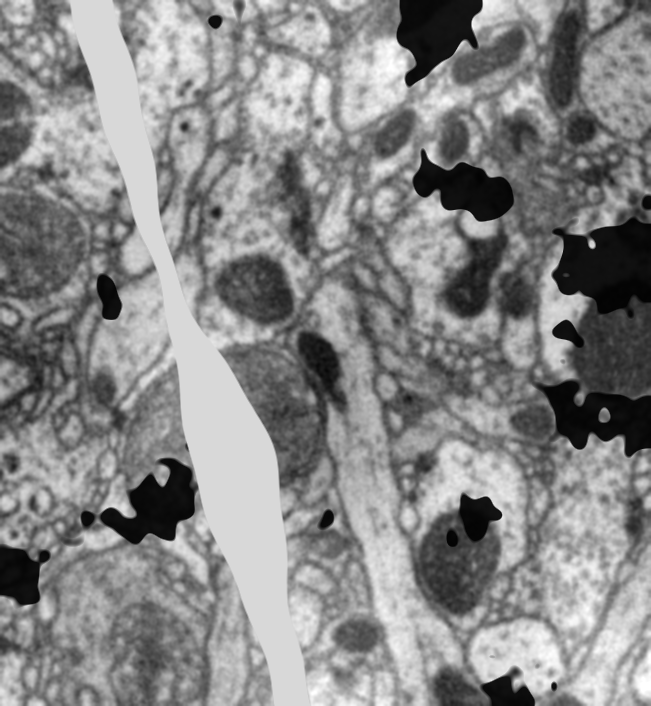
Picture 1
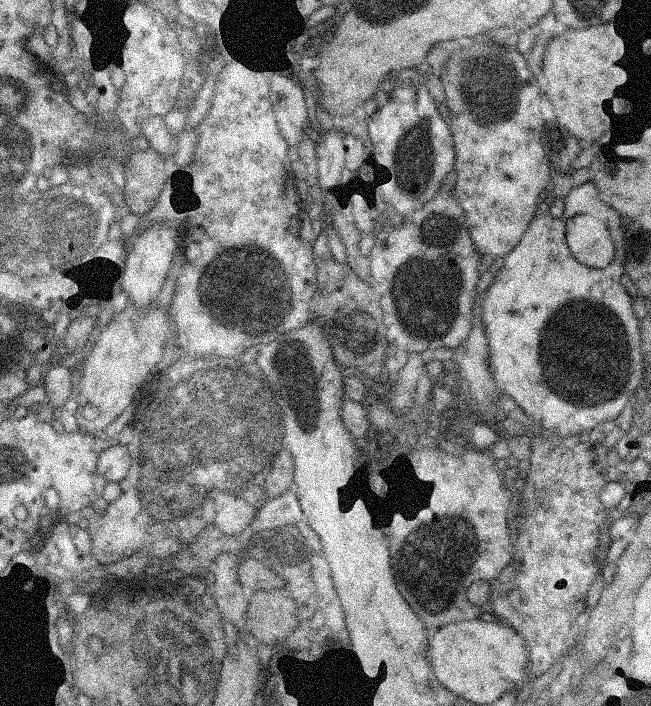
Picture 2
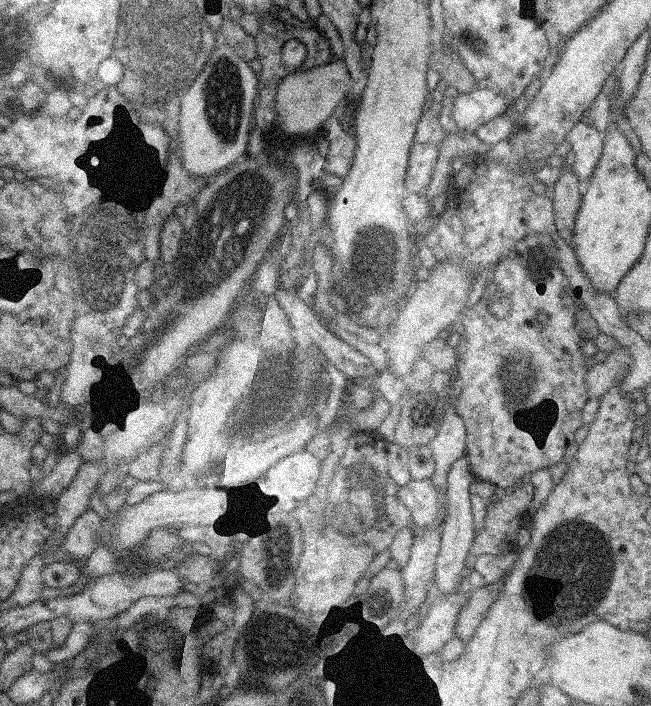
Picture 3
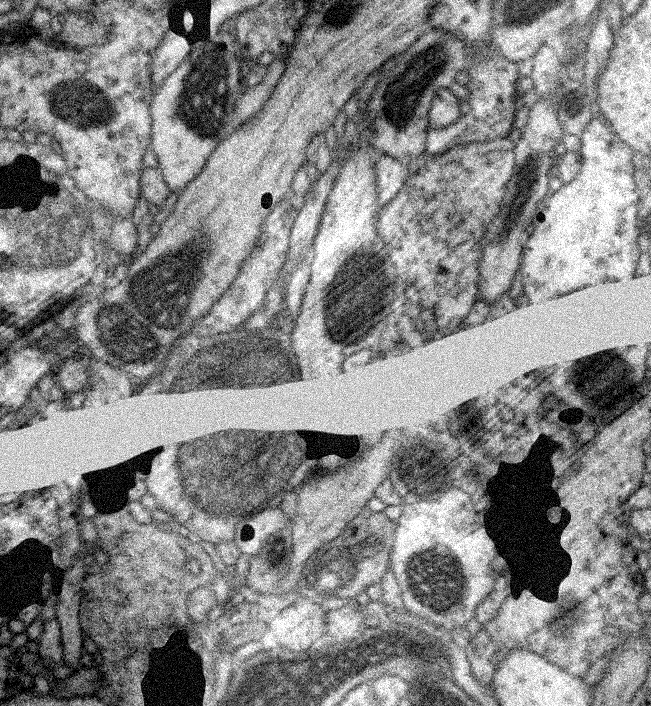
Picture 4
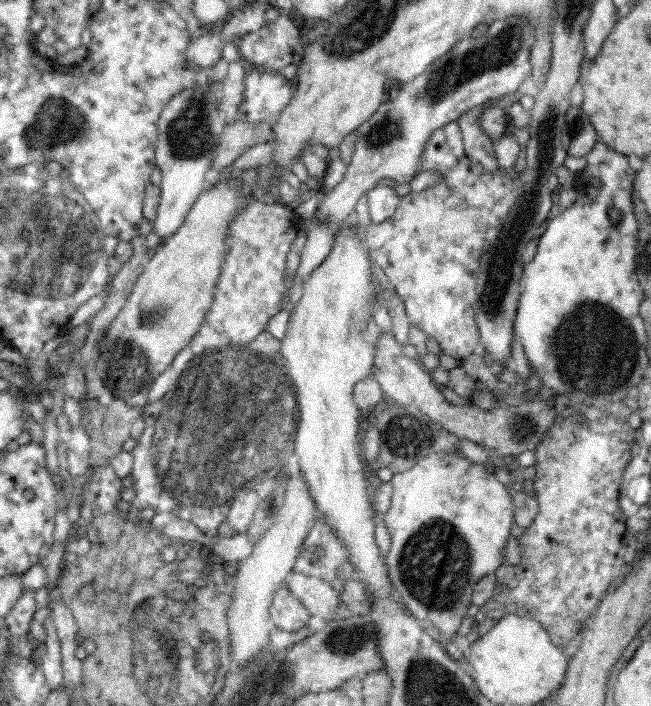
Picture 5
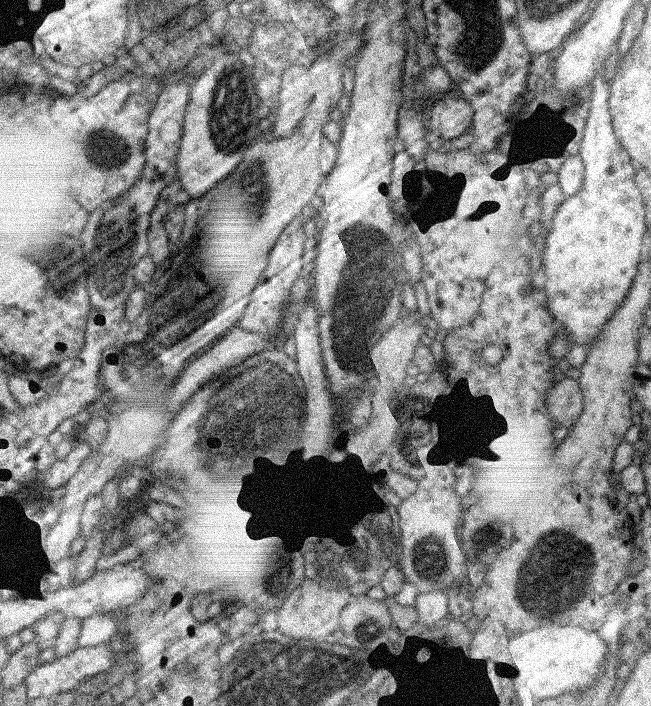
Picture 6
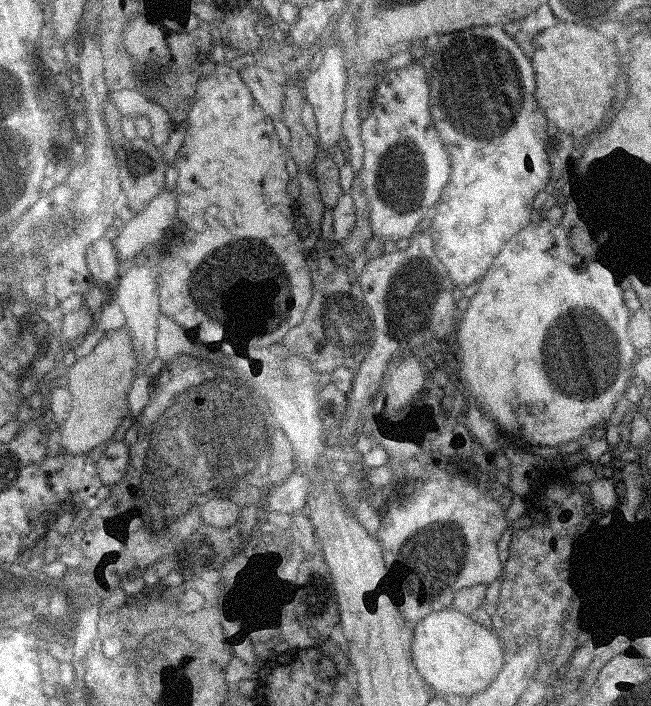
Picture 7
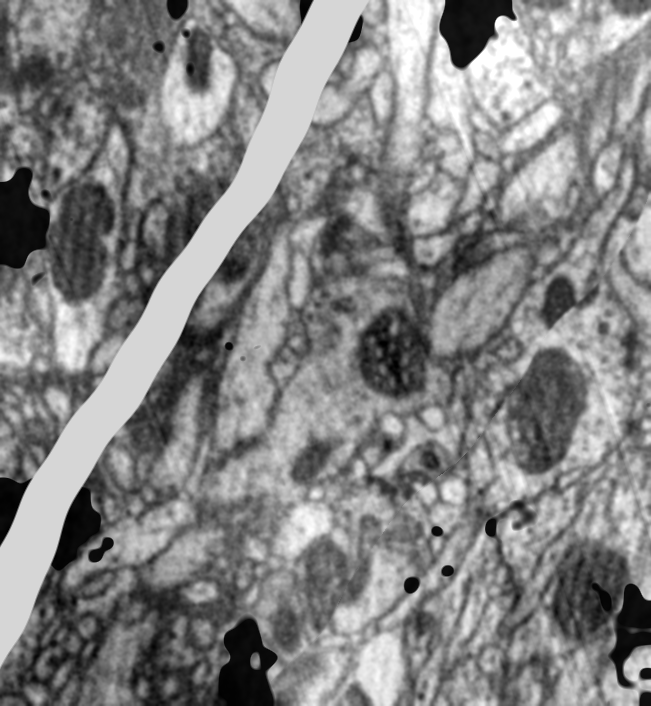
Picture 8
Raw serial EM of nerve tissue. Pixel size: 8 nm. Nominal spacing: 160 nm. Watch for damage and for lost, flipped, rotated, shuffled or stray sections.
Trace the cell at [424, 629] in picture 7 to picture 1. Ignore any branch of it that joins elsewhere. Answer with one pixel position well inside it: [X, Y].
[521, 658]

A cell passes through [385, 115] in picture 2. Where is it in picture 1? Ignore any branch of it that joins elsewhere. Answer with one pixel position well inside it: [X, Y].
[458, 144]

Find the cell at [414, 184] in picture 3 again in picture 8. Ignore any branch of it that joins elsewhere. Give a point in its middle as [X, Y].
[432, 211]

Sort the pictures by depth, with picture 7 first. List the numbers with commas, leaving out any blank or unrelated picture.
7, 2, 1, 5, 4, 6, 3, 8

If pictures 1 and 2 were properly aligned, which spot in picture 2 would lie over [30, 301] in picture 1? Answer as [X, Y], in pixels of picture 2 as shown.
[45, 297]

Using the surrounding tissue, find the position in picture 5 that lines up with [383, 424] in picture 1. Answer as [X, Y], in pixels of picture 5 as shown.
[355, 432]

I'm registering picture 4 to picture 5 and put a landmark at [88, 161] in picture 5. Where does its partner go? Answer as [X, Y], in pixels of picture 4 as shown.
[81, 136]

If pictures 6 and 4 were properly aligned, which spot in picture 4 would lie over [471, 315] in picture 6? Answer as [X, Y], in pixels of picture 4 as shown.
[469, 306]

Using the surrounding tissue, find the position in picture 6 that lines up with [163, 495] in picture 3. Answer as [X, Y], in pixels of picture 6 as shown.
[173, 490]

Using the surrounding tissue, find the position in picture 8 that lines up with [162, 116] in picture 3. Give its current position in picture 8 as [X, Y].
[135, 99]

